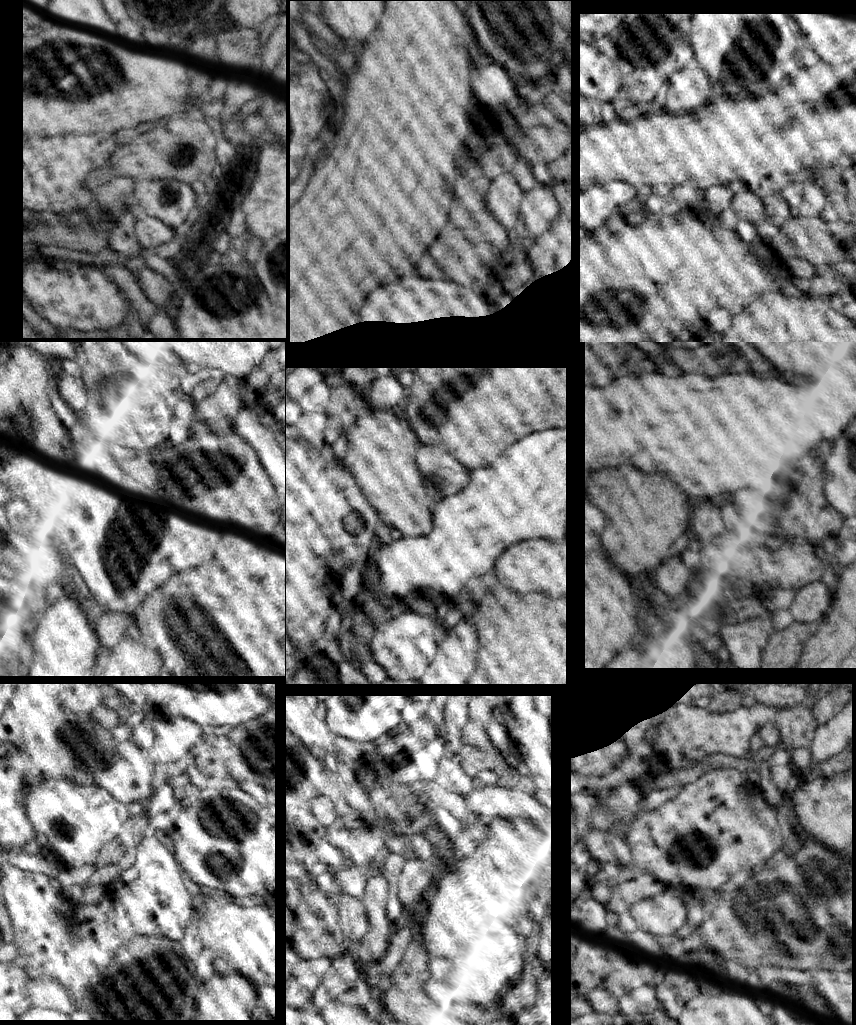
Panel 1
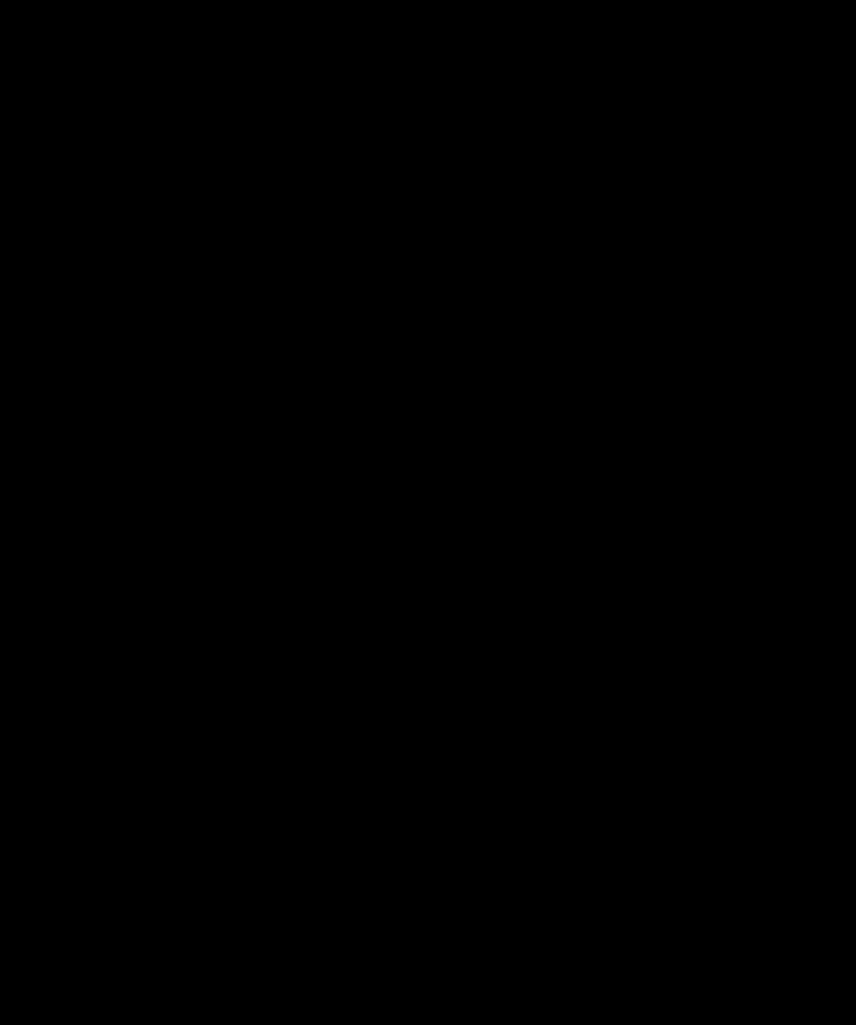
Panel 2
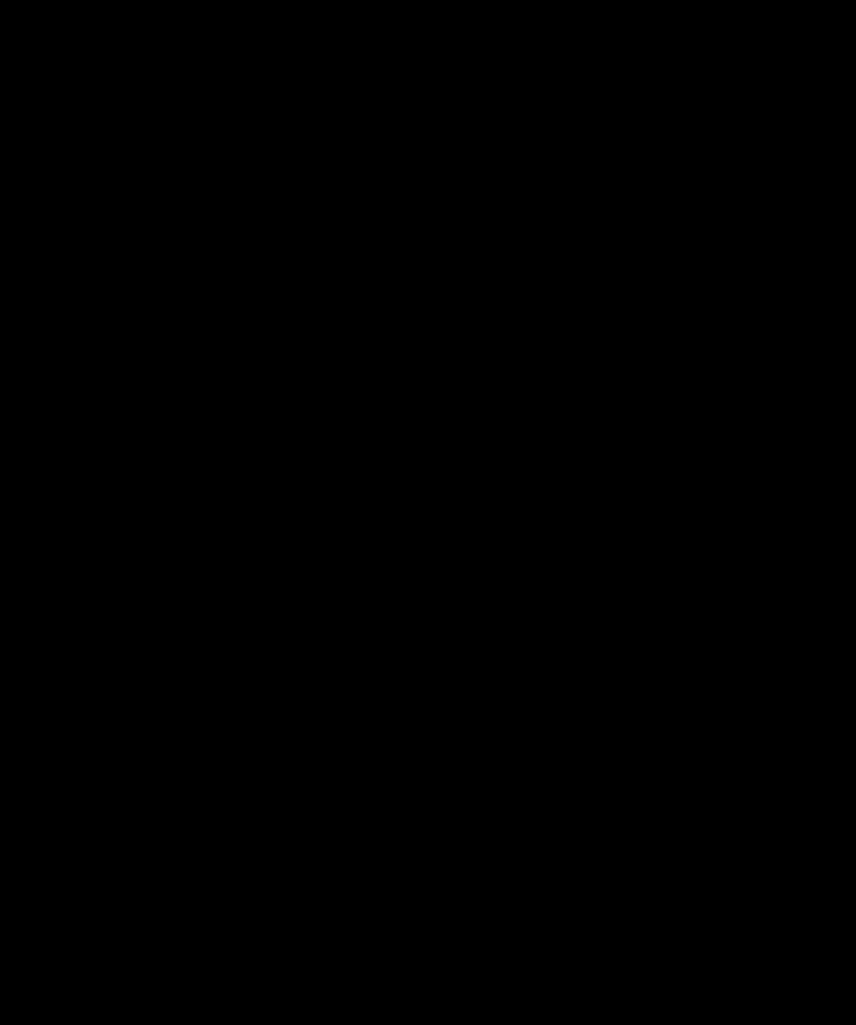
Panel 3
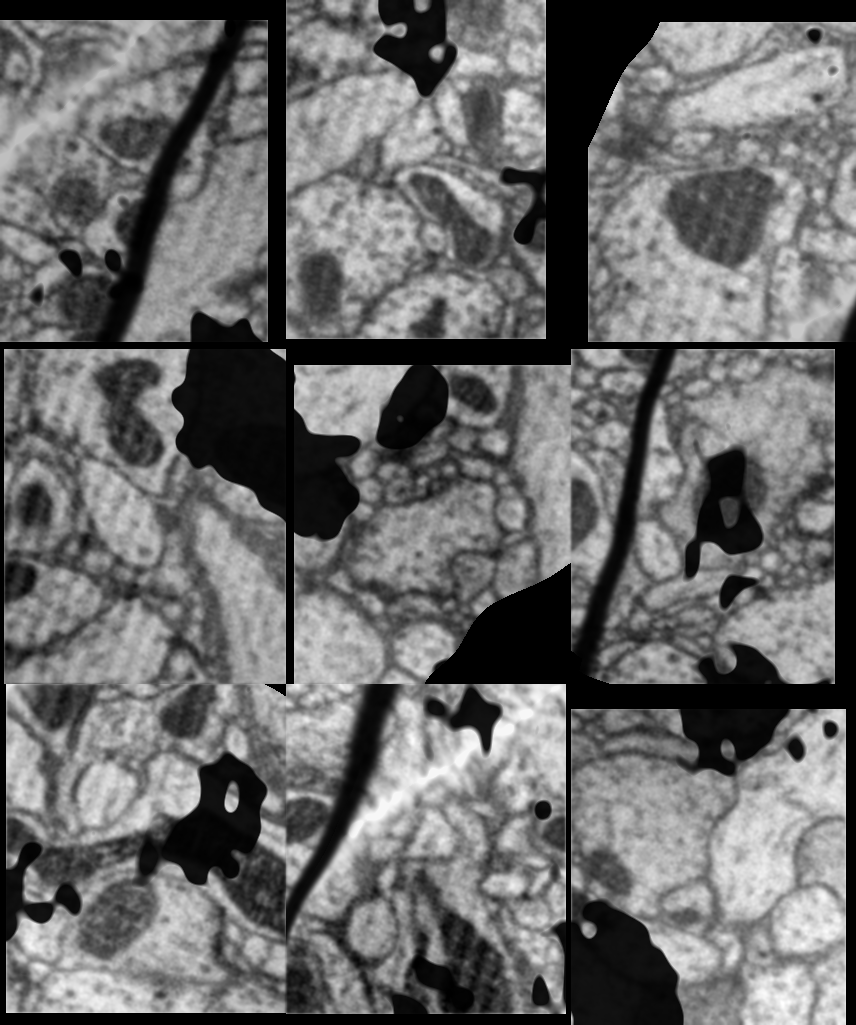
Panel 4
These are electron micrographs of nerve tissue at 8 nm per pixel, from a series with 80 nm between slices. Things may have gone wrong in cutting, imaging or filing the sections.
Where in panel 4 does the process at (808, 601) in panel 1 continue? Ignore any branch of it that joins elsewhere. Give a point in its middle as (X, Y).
(511, 511)

